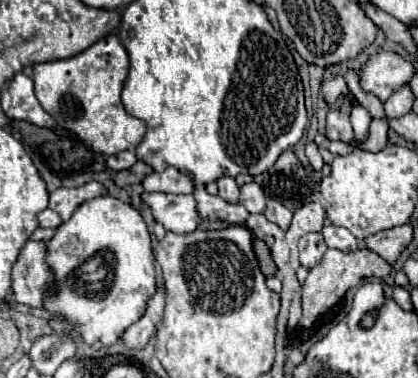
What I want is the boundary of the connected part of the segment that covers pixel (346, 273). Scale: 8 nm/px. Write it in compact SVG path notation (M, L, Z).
M334 248L326 250L322 262L308 272L308 278L302 286L302 318L298 322L298 328L310 330L322 314L332 310L340 302L340 298L348 292L348 288L358 286L364 278L370 278L370 276L384 278L388 274L390 274L390 264L366 248L360 248L356 252L350 252L350 254L344 254L344 252L334 250Z

